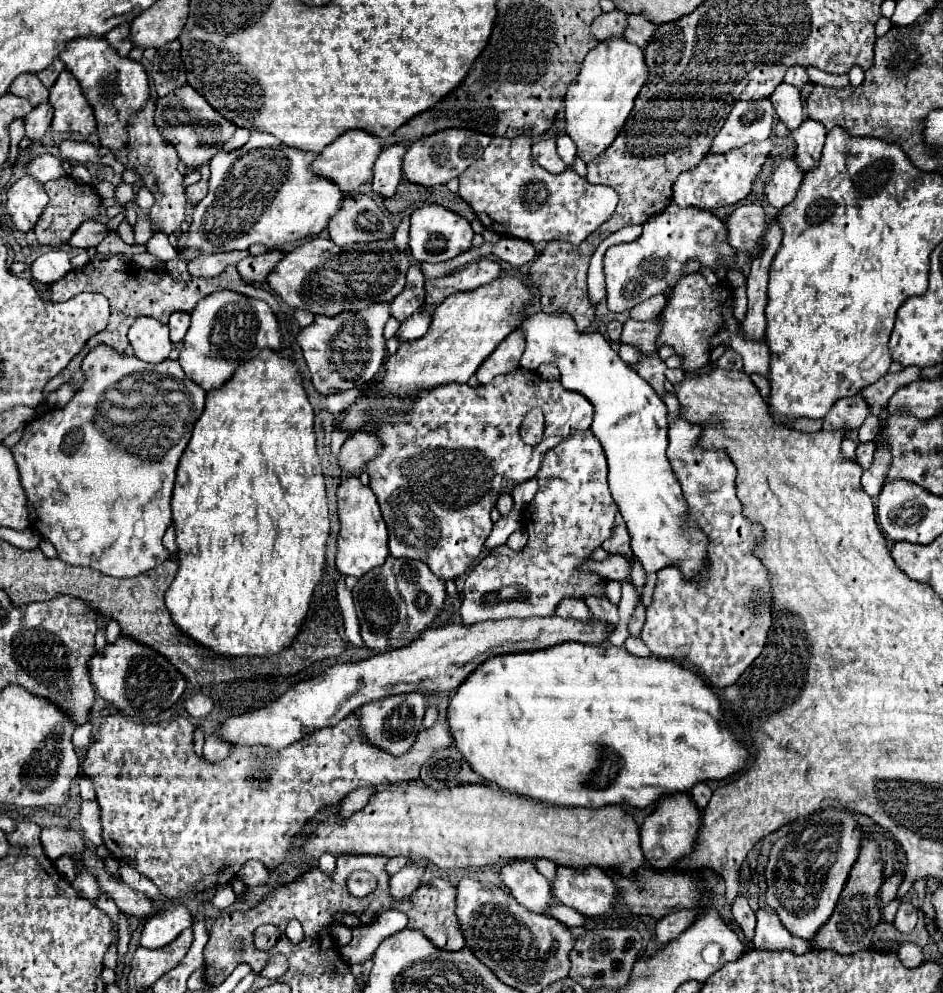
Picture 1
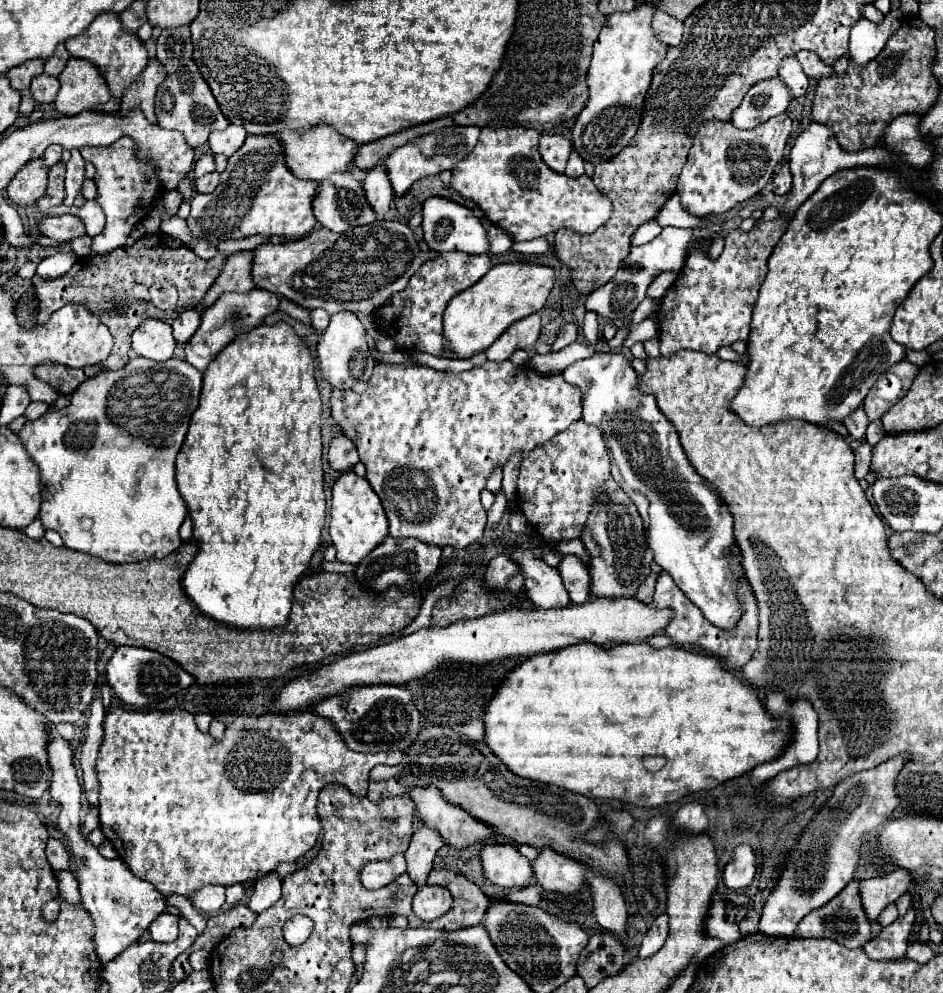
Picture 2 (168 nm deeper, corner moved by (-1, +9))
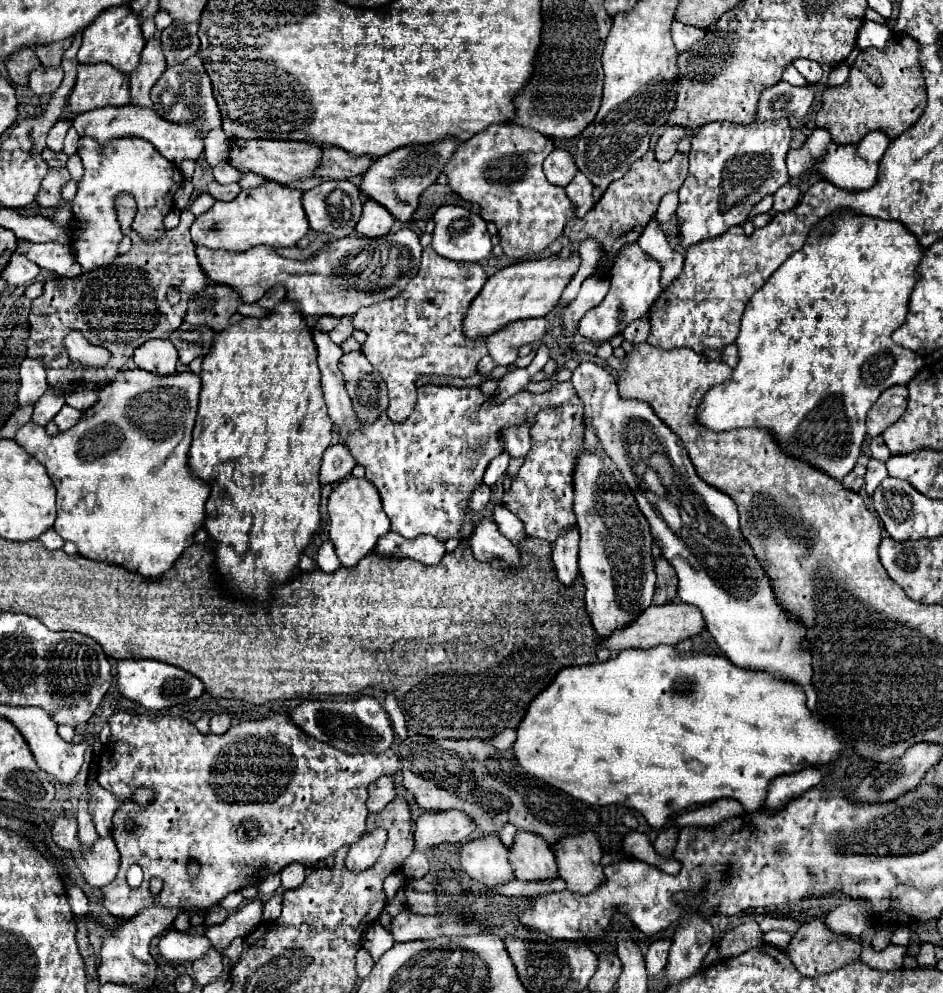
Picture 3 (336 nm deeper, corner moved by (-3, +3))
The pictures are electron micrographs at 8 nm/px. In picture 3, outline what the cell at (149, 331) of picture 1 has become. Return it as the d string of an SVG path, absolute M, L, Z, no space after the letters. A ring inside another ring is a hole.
M148 340L134 352L134 364L146 372L158 376L170 376L176 372L178 352L170 340Z

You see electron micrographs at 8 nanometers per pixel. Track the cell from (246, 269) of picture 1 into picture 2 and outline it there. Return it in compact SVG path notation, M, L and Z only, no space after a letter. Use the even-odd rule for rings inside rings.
M252 250L236 252L236 254L228 256L228 262L226 262L222 274L214 282L214 286L208 290L208 294L202 302L202 308L210 306L224 292L248 292L248 290L252 290L254 288L252 264L254 264Z

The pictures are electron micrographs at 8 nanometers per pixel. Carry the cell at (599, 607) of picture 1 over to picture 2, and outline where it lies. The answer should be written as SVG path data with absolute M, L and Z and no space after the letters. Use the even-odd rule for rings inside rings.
M566 556L558 566L564 586L574 604L584 604L590 600L590 572L580 562L578 556Z

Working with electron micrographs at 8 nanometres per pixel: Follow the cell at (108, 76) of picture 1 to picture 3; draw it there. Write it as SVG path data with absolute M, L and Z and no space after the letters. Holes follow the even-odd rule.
M120 6L120 8L110 8L108 12L102 12L86 30L84 30L84 40L78 50L78 62L82 64L96 64L96 62L108 62L114 68L118 68L124 74L130 74L140 60L140 52L144 48L146 40L140 30L140 18L132 16L130 6Z

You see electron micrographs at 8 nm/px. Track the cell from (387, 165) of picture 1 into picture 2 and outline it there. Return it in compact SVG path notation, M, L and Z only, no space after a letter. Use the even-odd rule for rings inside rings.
M384 162L378 164L376 168L368 170L366 180L364 180L364 192L366 192L366 198L368 198L370 206L376 210L378 218L384 218L384 214L388 212L388 208L392 204L392 198L394 198L394 188L388 182Z

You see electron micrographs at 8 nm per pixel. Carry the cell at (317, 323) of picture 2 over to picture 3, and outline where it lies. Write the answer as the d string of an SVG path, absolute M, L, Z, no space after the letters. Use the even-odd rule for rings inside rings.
M342 318L340 324L330 332L330 338L336 342L336 344L342 344L346 342L350 336L352 336L354 328L352 328L352 320L350 318Z

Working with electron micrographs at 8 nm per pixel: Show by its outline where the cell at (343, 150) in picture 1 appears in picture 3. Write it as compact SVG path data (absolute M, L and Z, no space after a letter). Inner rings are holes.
M232 140L228 164L240 172L254 172L268 180L290 184L294 180L306 180L314 176L316 166L320 164L322 148L316 142L292 142L292 140Z

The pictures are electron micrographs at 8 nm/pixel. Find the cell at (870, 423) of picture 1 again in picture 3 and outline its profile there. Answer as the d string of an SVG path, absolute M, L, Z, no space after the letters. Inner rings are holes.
M876 436L872 442L870 442L870 454L872 458L876 458L878 462L886 462L890 458L890 450L886 448L882 436Z

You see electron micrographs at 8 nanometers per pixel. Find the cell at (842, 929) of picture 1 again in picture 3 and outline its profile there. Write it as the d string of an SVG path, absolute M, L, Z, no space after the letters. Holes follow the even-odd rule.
M822 920L804 922L800 926L800 930L792 936L790 946L786 948L788 958L792 960L792 964L796 964L796 970L802 976L818 976L818 974L842 968L844 964L850 964L852 960L858 960L860 952L862 952L862 944L860 944L858 938L832 936L832 932L828 932L828 928L824 926Z

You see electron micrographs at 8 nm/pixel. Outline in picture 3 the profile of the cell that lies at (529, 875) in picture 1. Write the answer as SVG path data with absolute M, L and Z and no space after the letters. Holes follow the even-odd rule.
M482 836L466 842L460 850L462 870L484 886L498 886L514 880L508 862L508 848L498 836Z

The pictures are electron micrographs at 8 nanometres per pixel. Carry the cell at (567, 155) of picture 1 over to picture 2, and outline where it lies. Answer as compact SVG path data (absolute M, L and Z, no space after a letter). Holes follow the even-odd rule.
M572 150L572 154L570 154L570 158L568 158L568 166L566 166L566 174L568 176L582 176L584 174L584 166L582 166L582 158L580 158L580 154L576 152L576 150Z

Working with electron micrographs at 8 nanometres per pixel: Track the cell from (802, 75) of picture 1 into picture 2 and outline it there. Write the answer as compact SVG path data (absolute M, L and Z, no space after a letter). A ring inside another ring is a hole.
M800 50L796 52L796 60L800 62L804 74L810 78L810 80L816 80L820 82L822 76L828 76L828 74L834 74L834 70L830 66L824 66L824 62L818 58L818 54L814 52L808 52L808 50Z

